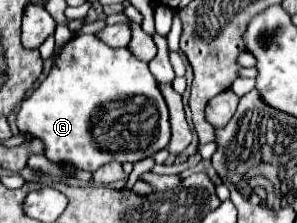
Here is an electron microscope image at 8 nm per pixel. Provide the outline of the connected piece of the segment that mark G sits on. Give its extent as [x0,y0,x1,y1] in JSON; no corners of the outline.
[16,34,170,172]

